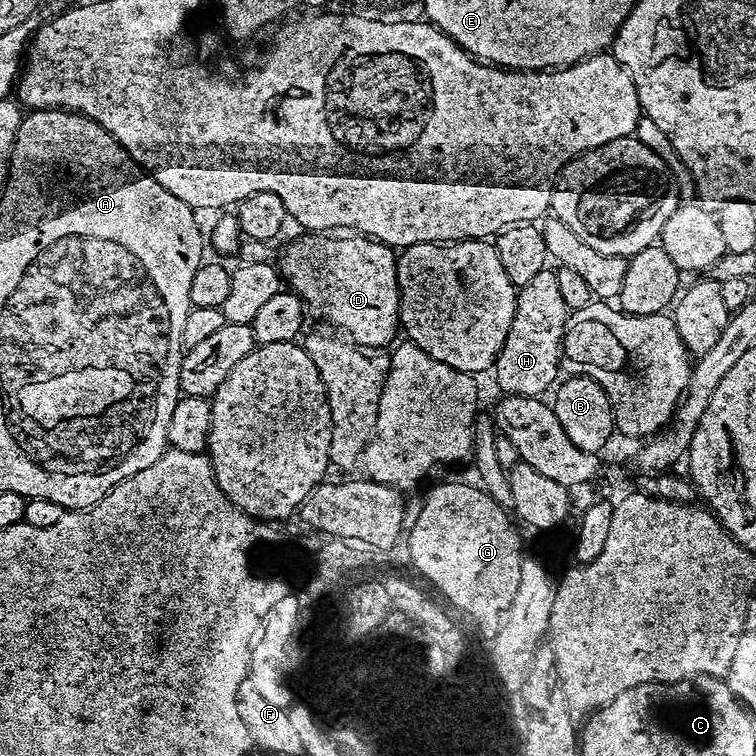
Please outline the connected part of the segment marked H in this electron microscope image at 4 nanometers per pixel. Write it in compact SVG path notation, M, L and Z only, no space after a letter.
M544 267L530 278L530 282L526 282L526 286L518 289L510 334L506 334L506 342L502 342L502 350L494 365L501 393L543 397L544 391L557 383L556 371L559 373L562 368L564 327L569 311L562 293L558 291L558 278L551 267Z

